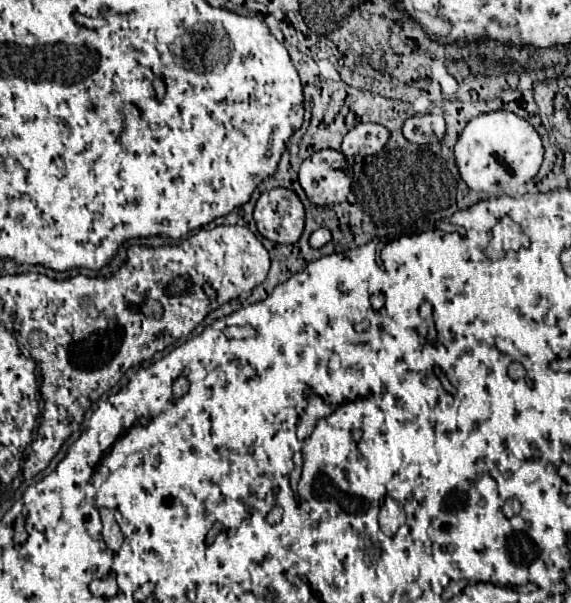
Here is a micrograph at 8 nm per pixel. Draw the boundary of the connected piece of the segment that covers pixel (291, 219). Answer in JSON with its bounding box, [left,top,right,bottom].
[253,188,305,244]

